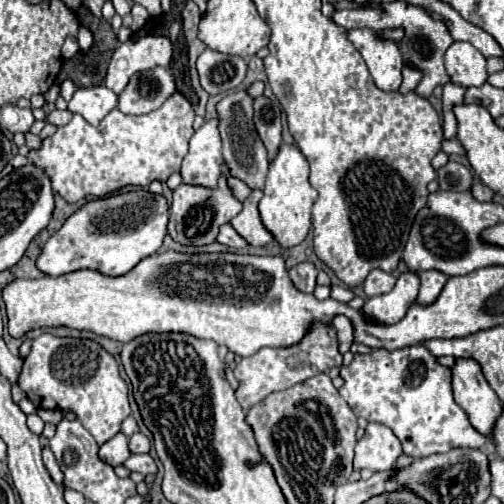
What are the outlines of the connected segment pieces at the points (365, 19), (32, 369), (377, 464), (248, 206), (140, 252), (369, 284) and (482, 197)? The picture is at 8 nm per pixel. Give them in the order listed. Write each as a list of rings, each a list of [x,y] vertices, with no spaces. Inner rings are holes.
[[[392,1],[392,3],[378,3],[374,7],[342,9],[342,11],[336,11],[332,15],[332,19],[334,19],[334,23],[338,23],[340,27],[346,27],[348,31],[354,27],[370,27],[376,31],[402,27],[404,37],[400,39],[400,51],[404,55],[404,61],[406,61],[406,65],[410,65],[422,73],[422,81],[416,87],[416,93],[422,97],[428,97],[436,85],[450,83],[450,79],[446,79],[446,69],[444,69],[442,59],[444,59],[446,47],[450,47],[450,43],[454,43],[454,39],[452,39],[448,27],[444,25],[444,21],[430,17],[430,13],[424,7],[416,7],[406,1]]]
[[[42,333],[34,339],[34,347],[24,359],[18,385],[38,409],[72,411],[98,445],[112,439],[120,431],[120,423],[130,415],[128,385],[120,377],[118,361],[90,339]]]
[[[368,423],[362,439],[354,449],[354,469],[386,471],[396,463],[400,455],[402,445],[396,435],[380,423]]]
[[[252,191],[244,201],[244,209],[230,223],[254,247],[262,247],[274,241],[274,235],[264,227],[260,219],[260,213],[258,213],[260,199],[262,199],[262,191]]]
[[[136,189],[128,193],[114,193],[104,199],[94,199],[82,205],[68,221],[54,233],[36,261],[38,269],[46,275],[64,275],[78,269],[94,269],[108,277],[126,275],[144,257],[154,255],[168,227],[168,199],[164,195],[154,195],[146,189]],[[124,209],[138,209],[138,219],[134,219]],[[112,225],[122,225],[122,231]]]
[[[374,269],[374,271],[370,271],[370,275],[364,281],[364,293],[366,293],[366,297],[382,295],[382,293],[390,291],[394,287],[394,283],[396,283],[396,277],[392,273]]]
[[[474,181],[472,187],[470,187],[470,193],[472,193],[472,197],[478,199],[478,201],[490,201],[492,195],[494,195],[494,191],[488,189],[482,181]]]

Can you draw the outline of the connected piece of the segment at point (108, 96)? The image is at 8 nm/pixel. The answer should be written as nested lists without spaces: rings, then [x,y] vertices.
[[[100,83],[92,87],[80,87],[68,101],[68,109],[82,115],[90,125],[98,125],[116,107],[116,103],[116,93]]]

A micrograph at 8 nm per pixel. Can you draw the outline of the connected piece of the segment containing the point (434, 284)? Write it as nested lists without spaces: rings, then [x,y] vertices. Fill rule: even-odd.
[[[422,271],[420,273],[420,293],[418,293],[418,303],[426,305],[426,303],[434,303],[434,299],[438,297],[438,291],[442,291],[444,283],[446,283],[446,275],[440,273],[440,271]]]

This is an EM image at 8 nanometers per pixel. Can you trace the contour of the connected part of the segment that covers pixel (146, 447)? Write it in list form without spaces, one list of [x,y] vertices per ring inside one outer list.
[[[134,433],[130,437],[130,451],[132,453],[148,453],[150,451],[150,441],[142,433]]]

